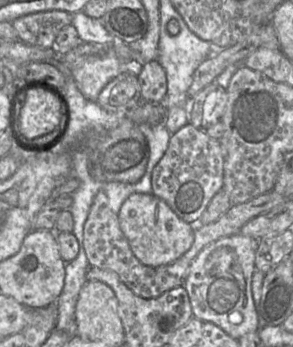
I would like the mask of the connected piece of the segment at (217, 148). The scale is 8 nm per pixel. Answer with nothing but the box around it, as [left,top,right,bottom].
[152,123,224,225]

